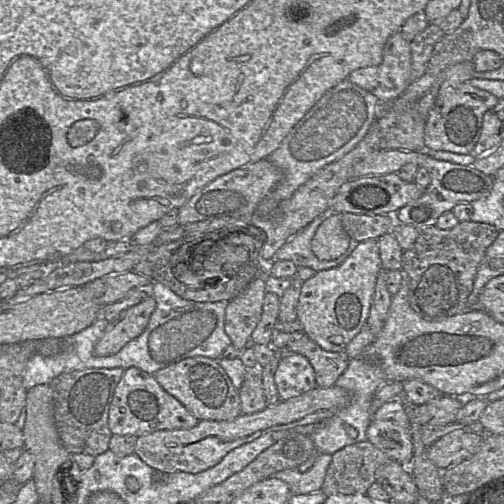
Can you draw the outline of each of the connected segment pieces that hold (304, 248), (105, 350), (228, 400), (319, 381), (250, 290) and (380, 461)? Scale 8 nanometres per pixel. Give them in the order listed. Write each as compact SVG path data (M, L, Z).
M319 215L300 229L276 251L271 261L290 260L297 267L308 267L315 272L339 266L351 254L359 242L351 239L347 251L335 260L319 260L311 250L311 240L326 216L327 215Z
M148 295L138 304L122 311L115 320L108 323L104 334L94 345L94 355L104 357L119 352L145 330L155 308L155 299Z
M203 356L186 358L153 374L159 385L175 397L199 421L232 420L241 414L241 402L236 389L218 360Z
M300 332L300 336L287 345L285 353L301 354L309 360L314 369L317 387L334 386L348 368L351 359L344 351L329 352L322 349L303 332Z
M260 275L255 277L240 294L227 303L224 330L231 344L239 350L251 345L251 334L261 318L266 294L264 278Z
M371 442L346 446L332 455L321 492L326 496L367 494L378 467L391 460Z

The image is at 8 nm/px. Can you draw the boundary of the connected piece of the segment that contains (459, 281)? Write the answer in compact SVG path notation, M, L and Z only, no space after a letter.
M471 220L459 221L451 229L440 229L436 225L430 225L418 230L418 237L414 244L403 252L401 261L401 269L410 283L411 307L428 321L438 321L465 312L478 267L485 257L487 248L495 241L500 231L490 224Z

